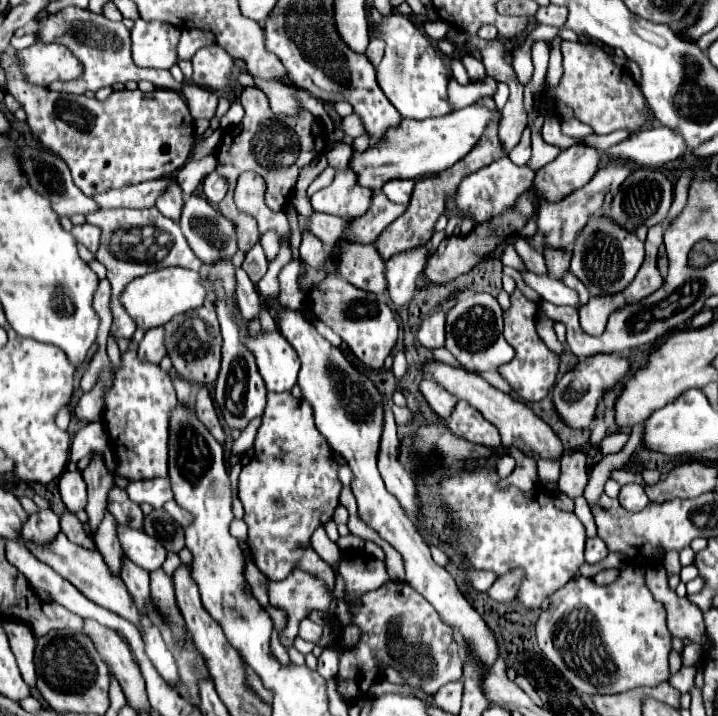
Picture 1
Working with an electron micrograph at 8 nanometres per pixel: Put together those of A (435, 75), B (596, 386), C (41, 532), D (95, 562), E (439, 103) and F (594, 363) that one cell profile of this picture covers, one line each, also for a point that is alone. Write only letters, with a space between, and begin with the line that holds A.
A E
B F
C
D

